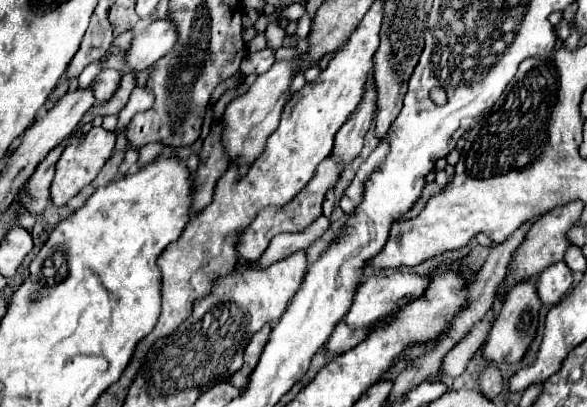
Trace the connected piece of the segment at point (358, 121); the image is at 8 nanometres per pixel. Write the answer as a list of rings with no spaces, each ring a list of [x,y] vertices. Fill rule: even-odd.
[[[369,75],[365,89],[363,89],[363,99],[359,103],[359,107],[355,109],[355,113],[347,119],[347,123],[337,131],[335,135],[335,157],[339,161],[343,161],[343,165],[347,167],[361,151],[363,147],[363,137],[369,129],[369,123],[373,119],[375,113],[375,103],[377,103],[377,91],[375,91],[375,81]]]

